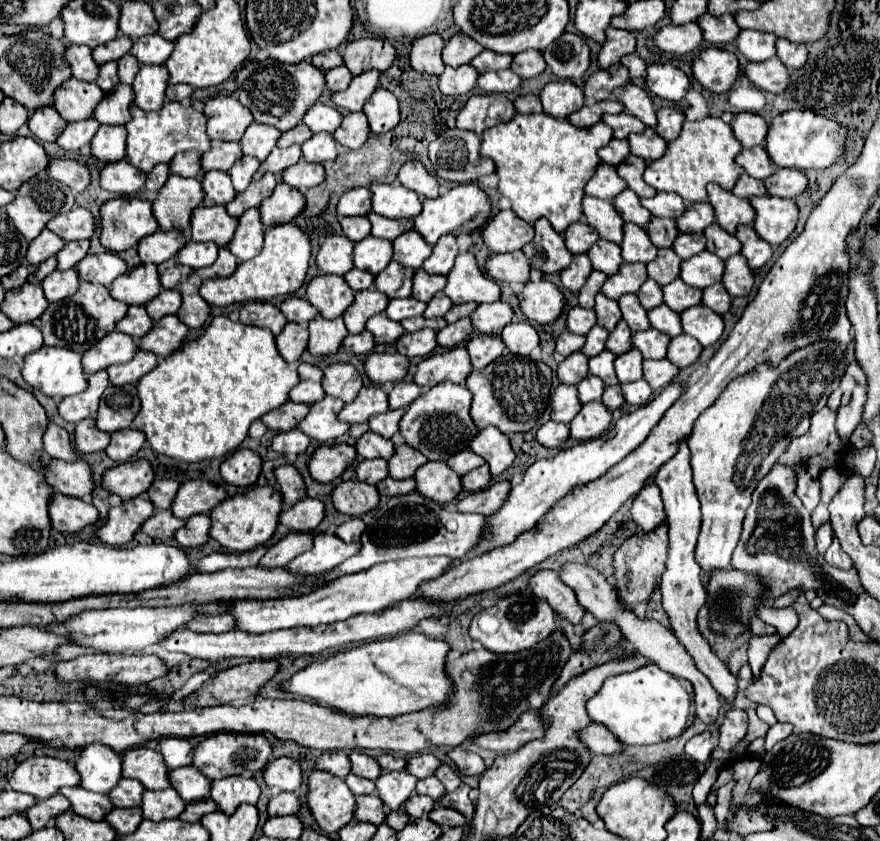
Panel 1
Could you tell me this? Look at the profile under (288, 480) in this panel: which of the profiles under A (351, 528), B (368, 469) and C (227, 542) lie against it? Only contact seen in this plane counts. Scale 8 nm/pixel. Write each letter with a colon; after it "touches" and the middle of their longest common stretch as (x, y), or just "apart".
A: apart
B: apart
C: touches (280, 495)

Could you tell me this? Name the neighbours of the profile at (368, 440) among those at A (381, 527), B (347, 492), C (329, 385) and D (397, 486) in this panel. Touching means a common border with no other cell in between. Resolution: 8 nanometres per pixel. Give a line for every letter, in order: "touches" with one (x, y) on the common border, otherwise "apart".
A: apart
B: apart
C: apart
D: apart

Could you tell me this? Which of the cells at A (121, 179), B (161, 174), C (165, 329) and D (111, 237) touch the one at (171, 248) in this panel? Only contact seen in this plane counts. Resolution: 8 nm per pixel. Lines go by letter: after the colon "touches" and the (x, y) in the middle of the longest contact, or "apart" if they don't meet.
A: apart
B: apart
C: apart
D: touches (146, 235)

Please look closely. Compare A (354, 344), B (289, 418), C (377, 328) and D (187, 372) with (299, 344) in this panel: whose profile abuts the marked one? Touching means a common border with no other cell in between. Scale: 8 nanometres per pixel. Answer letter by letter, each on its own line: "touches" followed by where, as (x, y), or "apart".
A: apart
B: apart
C: apart
D: touches (280, 354)

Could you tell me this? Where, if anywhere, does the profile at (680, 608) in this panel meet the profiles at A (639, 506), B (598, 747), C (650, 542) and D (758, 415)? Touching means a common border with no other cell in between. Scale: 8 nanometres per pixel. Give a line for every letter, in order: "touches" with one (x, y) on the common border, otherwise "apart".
A: touches (661, 497)
B: apart
C: touches (667, 552)
D: touches (699, 508)

